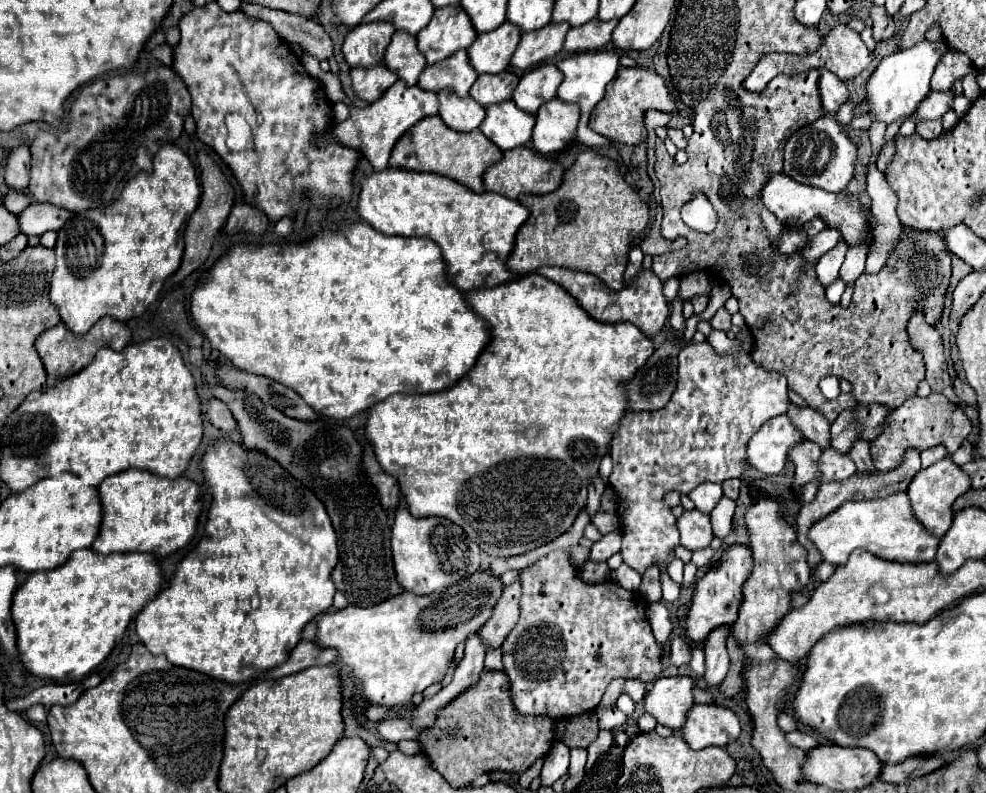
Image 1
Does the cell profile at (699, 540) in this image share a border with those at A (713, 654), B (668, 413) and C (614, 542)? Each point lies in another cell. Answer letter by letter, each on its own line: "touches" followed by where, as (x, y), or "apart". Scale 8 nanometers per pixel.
A: apart
B: touches (677, 531)
C: apart

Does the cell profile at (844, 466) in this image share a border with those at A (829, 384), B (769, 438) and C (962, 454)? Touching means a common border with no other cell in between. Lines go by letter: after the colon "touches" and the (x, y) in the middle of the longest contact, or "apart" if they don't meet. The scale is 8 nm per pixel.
A: apart
B: apart
C: apart

